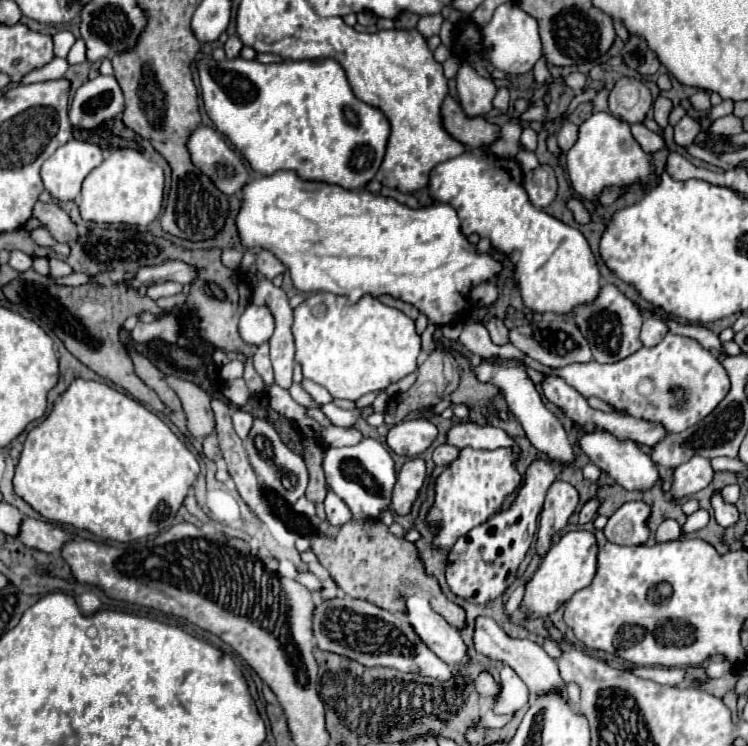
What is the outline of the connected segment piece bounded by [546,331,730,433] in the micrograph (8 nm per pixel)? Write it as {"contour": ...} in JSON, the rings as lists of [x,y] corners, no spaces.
{"contour":[[[670,331],[658,345],[642,347],[616,363],[590,361],[586,365],[546,369],[548,375],[562,377],[580,395],[594,395],[616,411],[662,425],[668,433],[680,433],[702,421],[730,391],[730,379],[720,359],[712,351],[704,349],[698,341],[674,335]]]}

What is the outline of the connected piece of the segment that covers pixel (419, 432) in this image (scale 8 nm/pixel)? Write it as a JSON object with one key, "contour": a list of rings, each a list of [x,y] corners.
{"contour":[[[404,419],[402,423],[394,425],[386,435],[388,447],[396,455],[416,457],[424,453],[432,441],[436,439],[438,429],[428,419]]]}

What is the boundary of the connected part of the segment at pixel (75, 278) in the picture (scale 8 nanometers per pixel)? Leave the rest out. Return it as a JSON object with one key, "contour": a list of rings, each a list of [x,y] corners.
{"contour":[[[72,273],[72,275],[68,275],[67,277],[53,277],[52,275],[48,277],[53,279],[58,285],[72,285],[72,287],[82,285],[82,283],[88,281],[88,277],[84,273]]]}

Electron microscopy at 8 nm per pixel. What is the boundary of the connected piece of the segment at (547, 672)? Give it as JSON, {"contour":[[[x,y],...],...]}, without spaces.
{"contour":[[[478,617],[476,631],[474,631],[474,647],[476,647],[478,653],[482,653],[490,659],[508,663],[522,677],[522,681],[530,689],[532,697],[540,697],[540,695],[546,695],[546,693],[558,693],[564,701],[568,701],[566,683],[562,681],[562,677],[558,673],[558,663],[538,643],[534,643],[530,639],[512,639],[502,631],[502,627],[494,619]]]}

